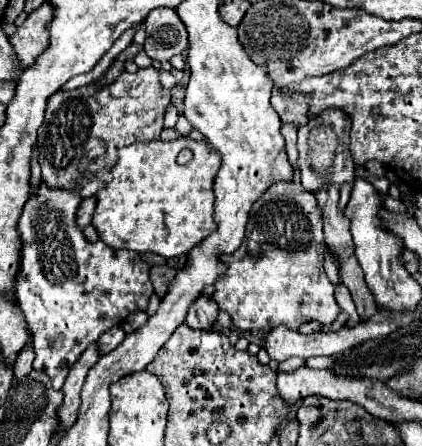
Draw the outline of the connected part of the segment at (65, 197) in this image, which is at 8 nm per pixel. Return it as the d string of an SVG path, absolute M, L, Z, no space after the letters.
M40 181L18 221L22 249L16 299L34 337L36 359L32 367L46 373L54 389L62 389L68 369L92 341L98 341L110 327L124 323L130 313L146 309L154 293L148 279L150 265L138 253L86 241L76 223L80 203L82 197L76 191L48 187Z

